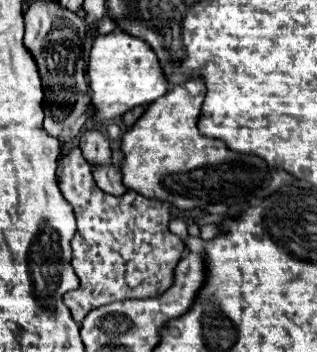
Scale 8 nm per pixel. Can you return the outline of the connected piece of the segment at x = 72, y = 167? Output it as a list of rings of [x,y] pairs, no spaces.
[[[72,148],[66,156],[60,156],[58,160],[58,186],[64,194],[64,198],[72,204],[76,214],[78,230],[72,238],[72,268],[80,278],[80,288],[72,290],[64,296],[66,306],[72,312],[72,318],[80,324],[92,308],[100,308],[104,304],[112,304],[126,298],[152,298],[164,294],[174,280],[174,268],[180,260],[180,254],[184,250],[184,242],[168,230],[170,222],[170,204],[166,200],[152,200],[146,196],[140,196],[138,192],[128,190],[124,196],[116,198],[106,192],[102,192],[94,178],[92,178],[92,166],[84,162],[84,156],[80,148]]]

